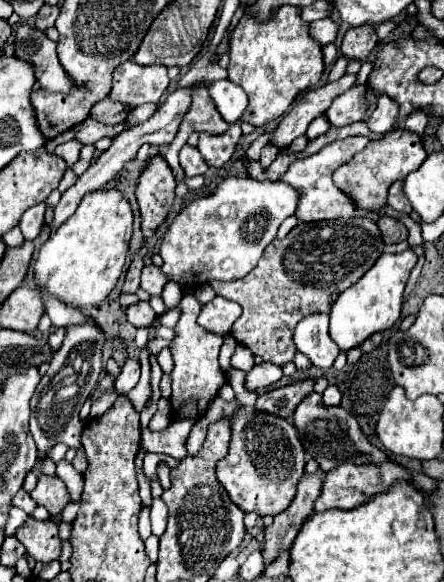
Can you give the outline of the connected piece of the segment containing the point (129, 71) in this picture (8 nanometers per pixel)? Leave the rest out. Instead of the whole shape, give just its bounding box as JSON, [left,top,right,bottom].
[108,61,168,107]

